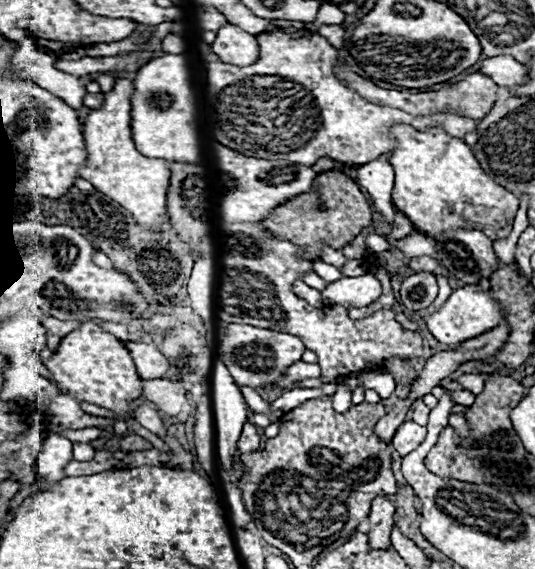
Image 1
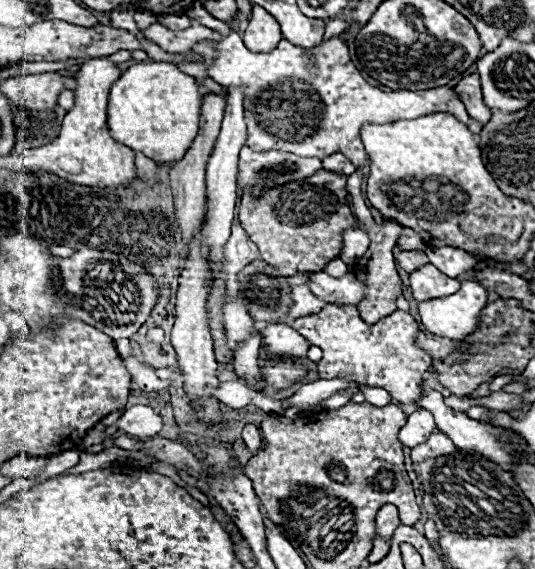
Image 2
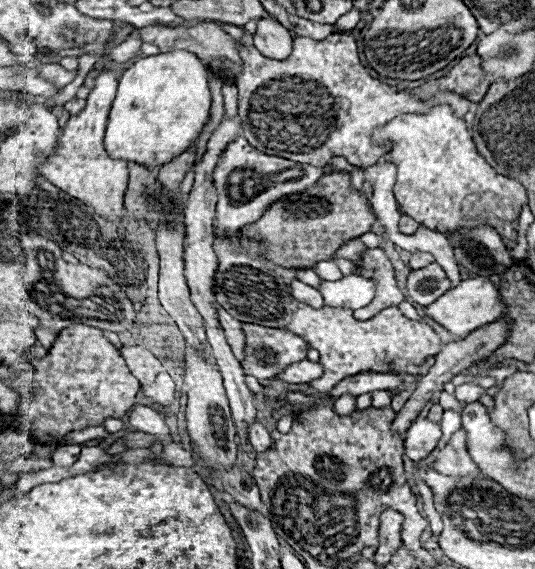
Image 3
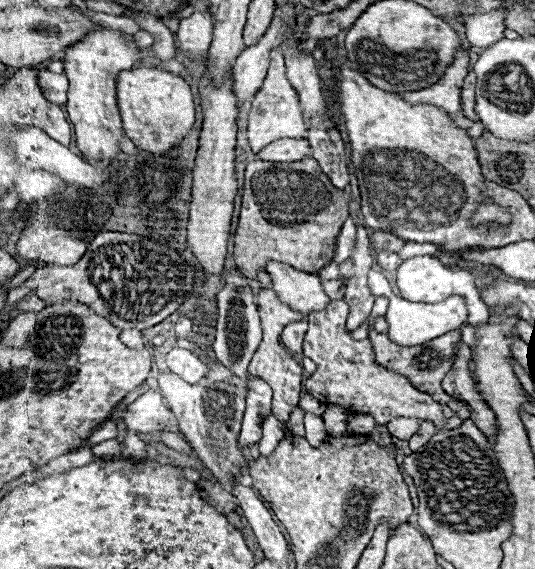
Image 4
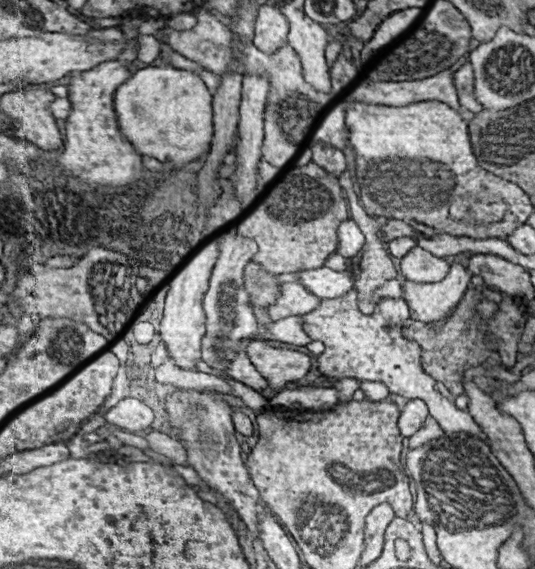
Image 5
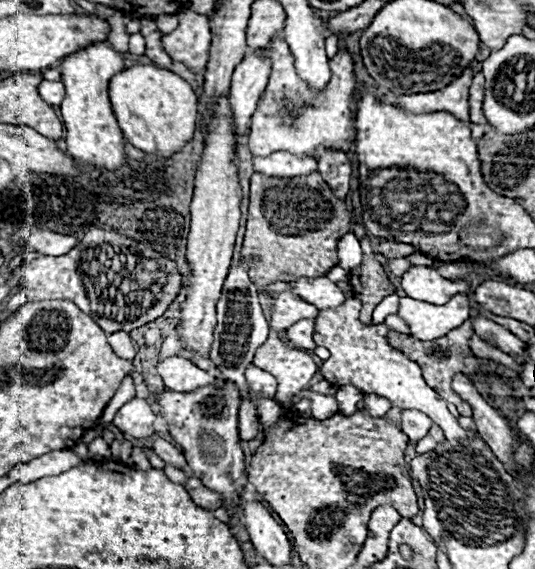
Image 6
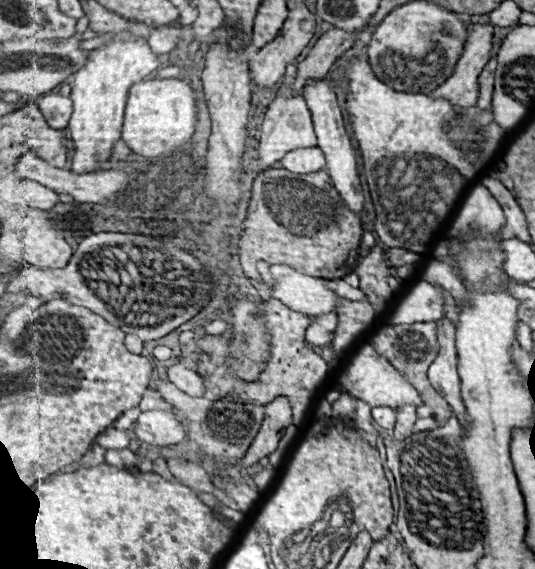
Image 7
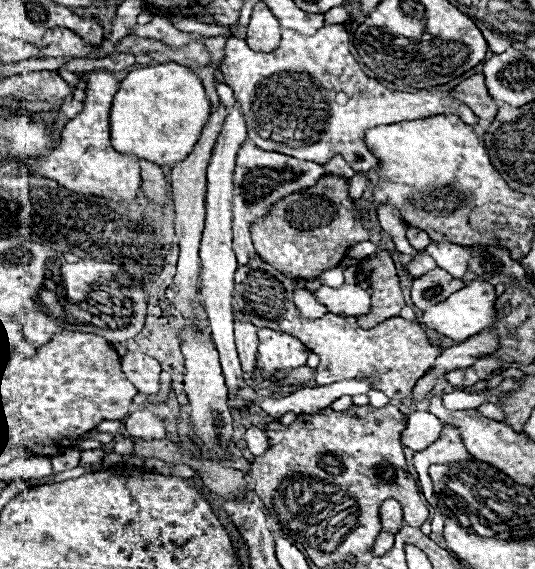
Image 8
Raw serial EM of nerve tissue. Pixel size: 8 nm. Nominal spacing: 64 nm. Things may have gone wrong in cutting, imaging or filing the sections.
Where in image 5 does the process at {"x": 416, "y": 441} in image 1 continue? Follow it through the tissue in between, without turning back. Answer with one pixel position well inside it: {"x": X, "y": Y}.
{"x": 412, "y": 417}

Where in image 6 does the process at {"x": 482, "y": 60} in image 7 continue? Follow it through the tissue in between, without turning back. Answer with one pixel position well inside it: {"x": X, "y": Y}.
{"x": 454, "y": 99}

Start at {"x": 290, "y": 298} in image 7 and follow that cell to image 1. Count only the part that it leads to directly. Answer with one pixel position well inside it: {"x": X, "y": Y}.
{"x": 355, "y": 292}

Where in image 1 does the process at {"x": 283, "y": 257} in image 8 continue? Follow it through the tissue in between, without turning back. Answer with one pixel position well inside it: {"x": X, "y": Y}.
{"x": 336, "y": 214}

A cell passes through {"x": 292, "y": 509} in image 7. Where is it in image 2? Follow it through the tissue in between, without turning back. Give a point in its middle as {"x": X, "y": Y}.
{"x": 363, "y": 440}

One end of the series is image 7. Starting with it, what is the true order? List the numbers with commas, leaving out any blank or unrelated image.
7, 4, 6, 5, 2, 8, 3, 1

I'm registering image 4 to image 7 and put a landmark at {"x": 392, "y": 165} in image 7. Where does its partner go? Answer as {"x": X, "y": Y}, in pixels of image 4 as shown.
{"x": 374, "y": 152}

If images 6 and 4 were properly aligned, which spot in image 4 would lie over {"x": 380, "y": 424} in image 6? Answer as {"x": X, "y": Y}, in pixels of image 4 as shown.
{"x": 371, "y": 436}

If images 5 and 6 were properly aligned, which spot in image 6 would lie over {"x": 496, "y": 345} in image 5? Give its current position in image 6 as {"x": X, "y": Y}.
{"x": 503, "y": 366}

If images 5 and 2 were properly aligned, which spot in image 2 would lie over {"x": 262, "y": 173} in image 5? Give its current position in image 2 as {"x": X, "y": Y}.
{"x": 243, "y": 160}

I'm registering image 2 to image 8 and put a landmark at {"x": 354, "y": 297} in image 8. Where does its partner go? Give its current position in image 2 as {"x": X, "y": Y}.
{"x": 357, "y": 288}

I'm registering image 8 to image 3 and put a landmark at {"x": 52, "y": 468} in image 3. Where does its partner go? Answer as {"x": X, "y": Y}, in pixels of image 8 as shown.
{"x": 53, "y": 470}

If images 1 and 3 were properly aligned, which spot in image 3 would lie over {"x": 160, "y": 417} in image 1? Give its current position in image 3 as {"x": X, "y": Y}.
{"x": 152, "y": 414}

